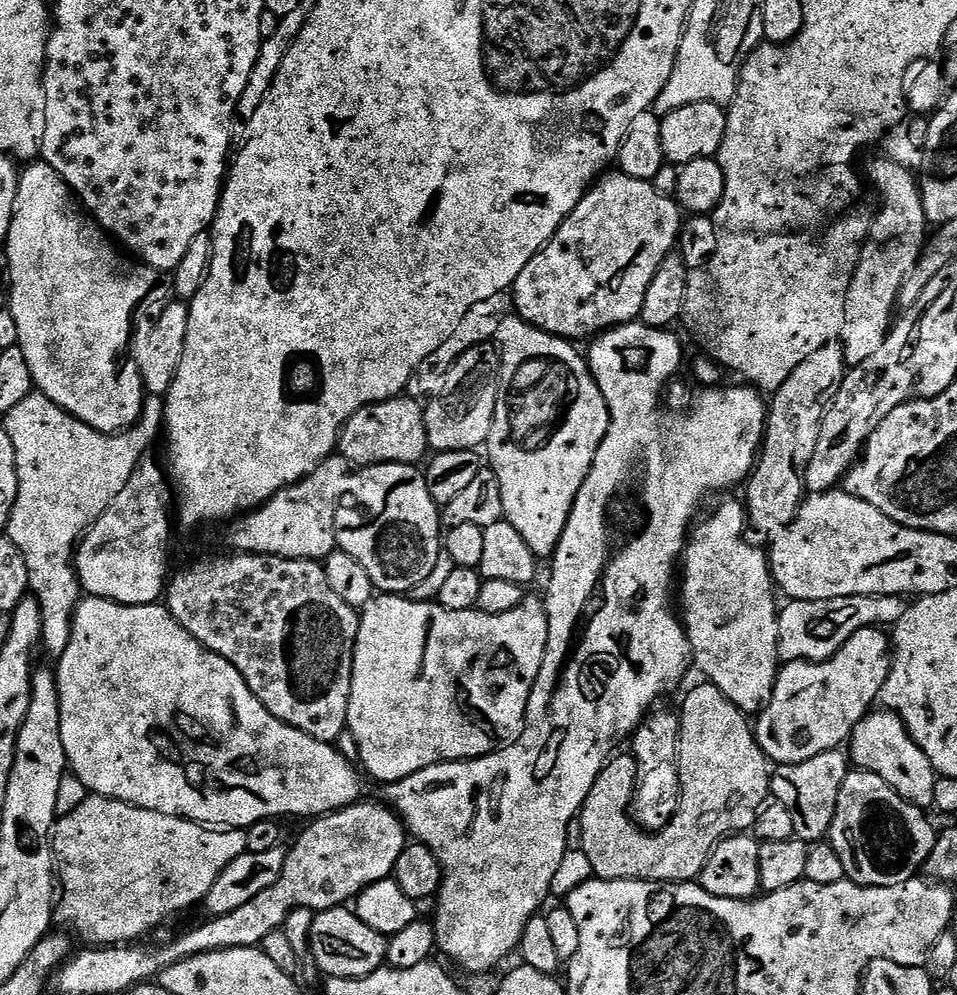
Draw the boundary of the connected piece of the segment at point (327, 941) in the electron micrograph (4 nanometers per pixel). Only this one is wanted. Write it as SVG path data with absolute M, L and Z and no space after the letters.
M341 906L325 912L317 912L312 926L312 957L317 967L325 977L340 977L342 979L360 979L374 974L379 968L385 967L388 959L389 937L383 936L378 930L372 930L358 918L351 907Z

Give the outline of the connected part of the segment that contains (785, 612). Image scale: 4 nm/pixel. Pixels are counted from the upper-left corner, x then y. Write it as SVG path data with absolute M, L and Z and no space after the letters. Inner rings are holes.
M847 596L846 598L830 598L829 600L794 600L785 603L779 609L780 618L780 655L785 661L810 660L819 662L828 660L858 630L877 626L895 626L909 610L903 596Z

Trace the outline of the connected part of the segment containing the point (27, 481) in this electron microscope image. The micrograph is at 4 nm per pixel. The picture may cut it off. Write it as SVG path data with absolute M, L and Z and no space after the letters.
M33 390L21 404L6 413L2 427L6 434L10 434L20 479L18 498L12 507L6 536L14 542L14 546L18 546L18 550L26 558L28 586L36 601L40 603L44 615L42 644L45 649L49 648L53 652L53 657L58 658L64 653L66 646L70 646L72 618L82 599L80 577L76 575L76 565L73 563L77 541L96 523L96 519L112 506L116 495L128 485L135 474L140 461L149 455L148 447L155 442L159 432L161 435L164 428L164 397L148 396L145 399L144 409L135 424L127 432L121 432L115 437L120 448L108 448L109 437L105 433L94 430L86 422L74 418L38 390Z

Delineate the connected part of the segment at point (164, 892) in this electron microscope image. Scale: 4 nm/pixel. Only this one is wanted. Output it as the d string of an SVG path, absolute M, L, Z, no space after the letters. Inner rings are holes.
M90 794L84 802L73 813L59 817L56 827L52 833L52 850L56 854L58 865L58 880L62 885L62 895L58 900L58 920L59 923L69 924L80 936L85 936L92 946L124 946L129 942L136 942L139 936L144 936L147 932L152 932L163 920L168 920L171 916L176 916L179 912L184 912L187 908L199 905L204 899L204 895L214 886L218 874L226 870L230 859L228 852L229 833L224 830L217 830L212 826L196 824L192 820L183 820L180 816L170 814L158 814L154 810L145 808L135 808L132 804L123 804L121 800L109 800L107 796Z

